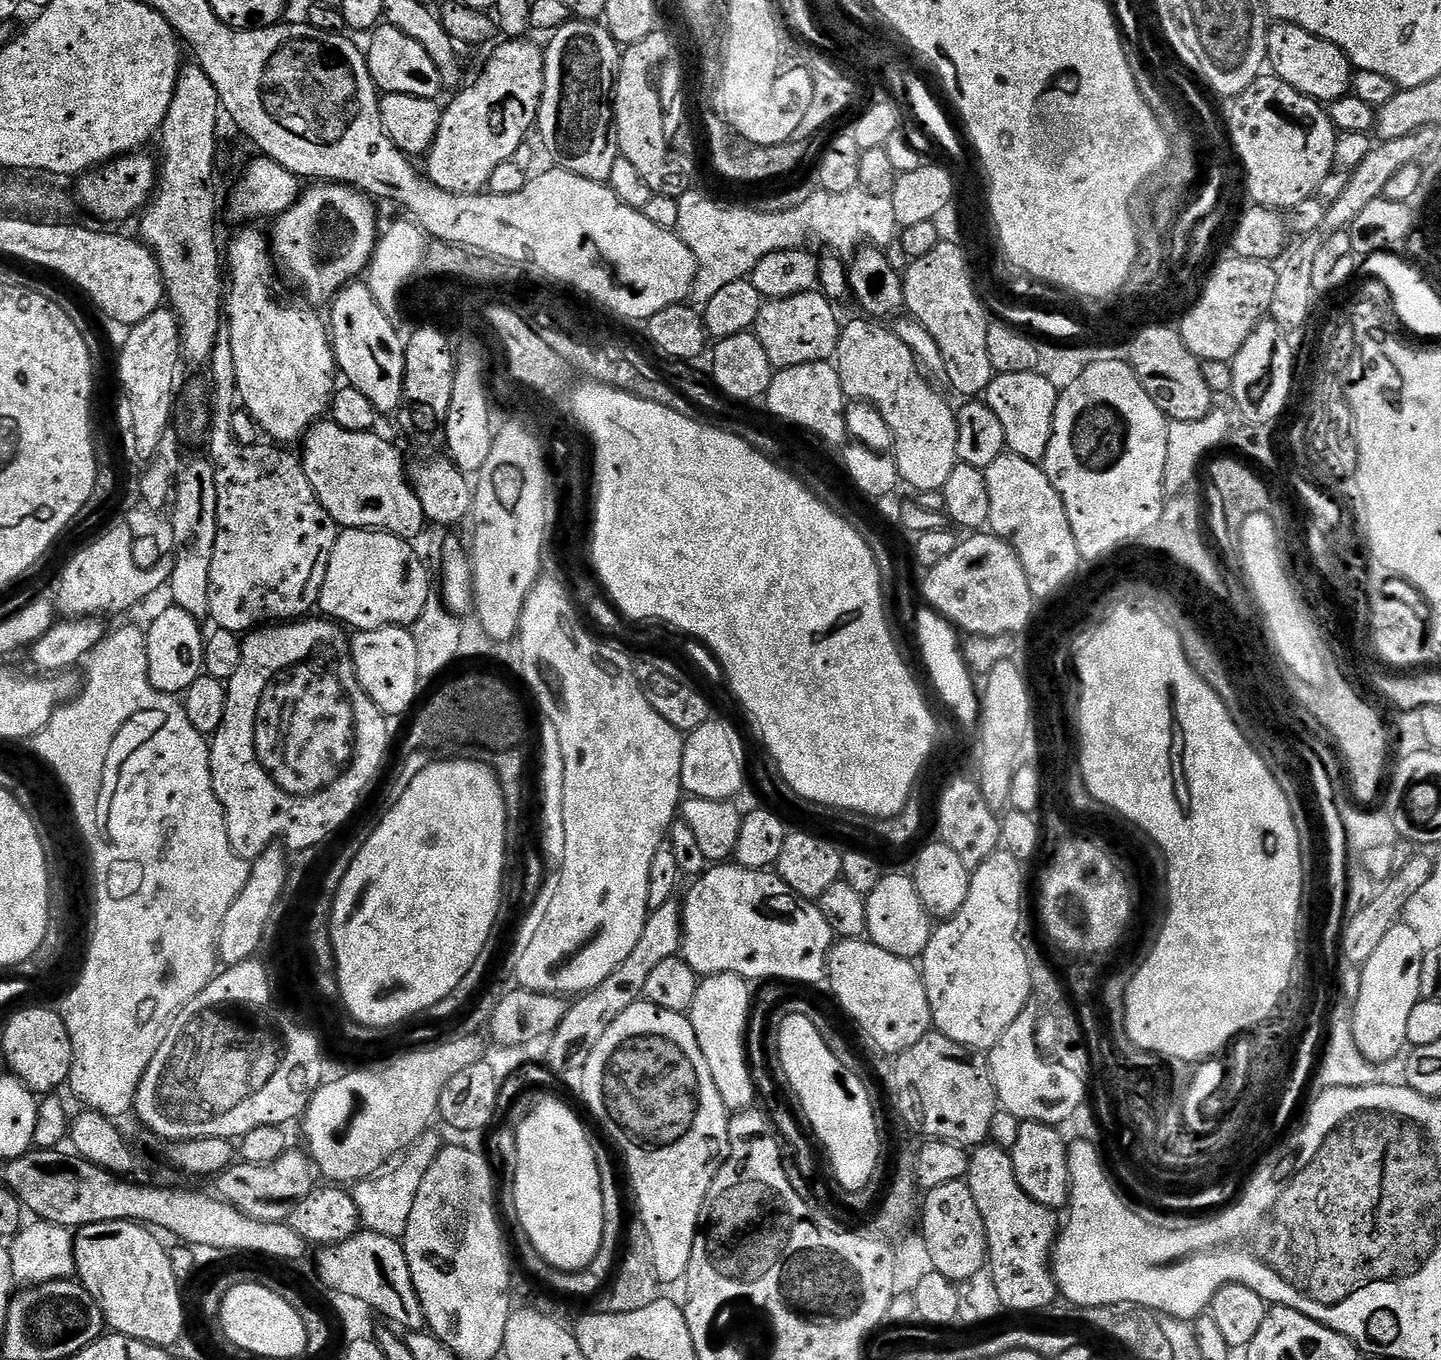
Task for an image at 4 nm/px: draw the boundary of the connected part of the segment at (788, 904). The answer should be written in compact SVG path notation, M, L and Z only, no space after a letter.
M720 862L709 867L704 875L695 881L696 884L688 892L688 897L683 897L682 911L684 914L684 943L682 945L682 959L696 971L696 975L703 978L705 976L717 976L718 974L734 974L743 976L749 982L764 980L760 982L780 982L776 980L797 980L800 984L816 984L821 979L825 979L828 971L828 953L834 947L834 933L830 922L822 914L819 903L805 900L798 893L791 891L786 886L786 882L779 874L772 870L761 870L759 868L744 868L735 862Z

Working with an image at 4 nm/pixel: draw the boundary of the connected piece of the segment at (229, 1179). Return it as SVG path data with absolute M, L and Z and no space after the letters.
M303 1151L294 1152L285 1154L267 1166L233 1163L231 1168L215 1177L215 1191L220 1199L227 1200L250 1218L271 1224L287 1221L289 1214L298 1206L298 1202L302 1202L302 1198L311 1194L314 1187L314 1165L311 1159Z

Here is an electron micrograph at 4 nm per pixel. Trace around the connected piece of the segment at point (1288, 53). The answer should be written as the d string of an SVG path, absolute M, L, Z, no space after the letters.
M1276 22L1269 27L1268 64L1282 82L1325 106L1353 91L1354 69L1347 54L1338 46L1310 34L1310 30L1302 30L1302 26Z

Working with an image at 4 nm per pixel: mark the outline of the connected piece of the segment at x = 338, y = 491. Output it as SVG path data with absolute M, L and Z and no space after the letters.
M324 418L309 428L302 441L302 463L310 486L314 486L320 505L333 516L341 529L370 528L389 532L405 542L415 541L415 536L426 527L422 502L418 502L412 488L409 469L404 468L404 456L388 440L376 436L375 431L355 432L342 430L342 426Z

